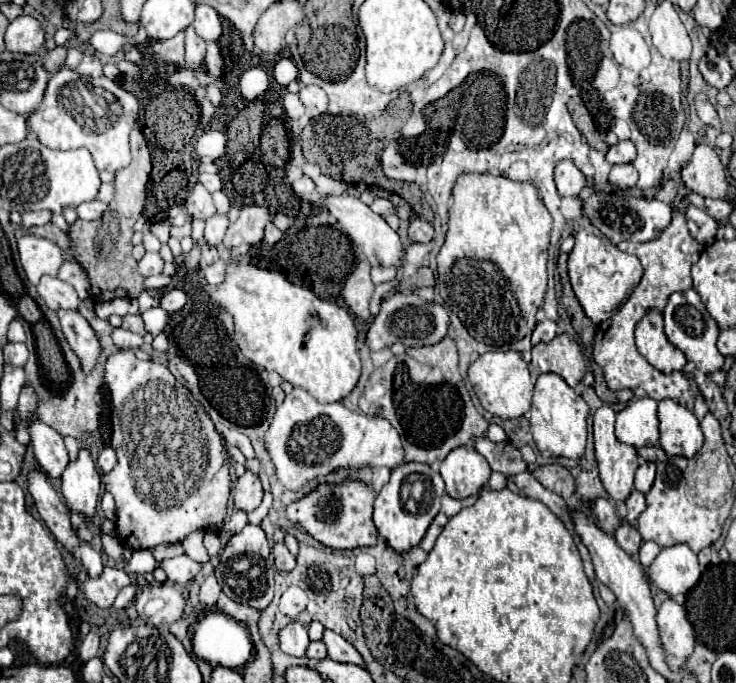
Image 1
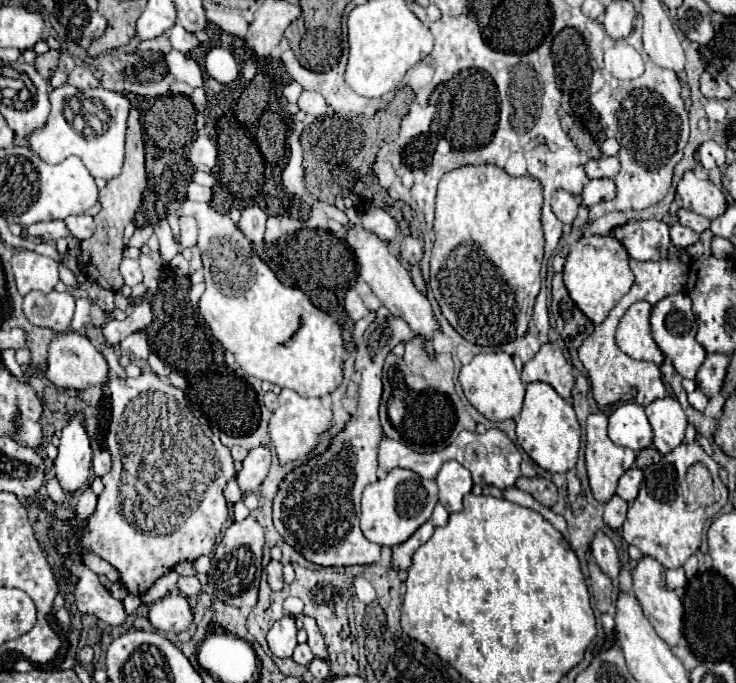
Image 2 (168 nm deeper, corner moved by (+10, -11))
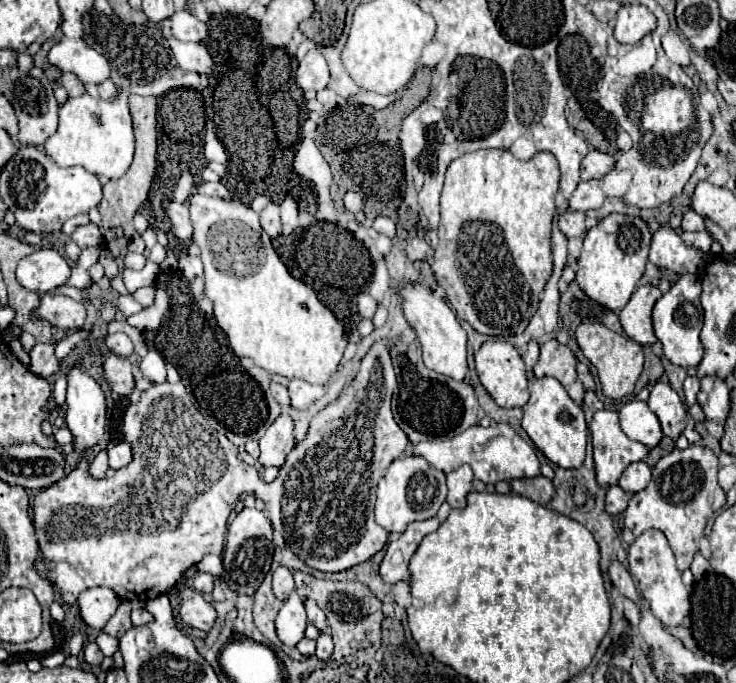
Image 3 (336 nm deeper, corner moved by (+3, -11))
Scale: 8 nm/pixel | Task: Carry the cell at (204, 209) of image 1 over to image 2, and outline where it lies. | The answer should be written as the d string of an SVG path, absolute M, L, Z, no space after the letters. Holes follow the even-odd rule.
M180 218L180 246L190 248L196 244L198 226L194 218Z

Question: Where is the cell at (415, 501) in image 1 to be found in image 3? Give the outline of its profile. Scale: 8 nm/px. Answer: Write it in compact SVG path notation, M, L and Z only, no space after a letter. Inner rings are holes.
M409 454L391 462L385 476L377 484L377 502L375 502L375 518L389 534L401 534L409 522L433 518L439 506L445 502L447 486L445 474L433 466L423 456Z

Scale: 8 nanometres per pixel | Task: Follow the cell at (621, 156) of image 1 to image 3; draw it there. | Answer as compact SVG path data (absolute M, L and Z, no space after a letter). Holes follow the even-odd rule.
M591 150L581 160L581 180L601 180L615 166L615 158L611 154Z

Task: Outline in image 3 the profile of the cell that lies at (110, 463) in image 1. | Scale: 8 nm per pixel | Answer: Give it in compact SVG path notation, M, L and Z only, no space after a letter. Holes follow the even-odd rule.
M129 442L109 444L107 452L109 452L109 466L111 466L113 470L119 470L119 468L123 468L125 464L131 462L131 444L129 444Z

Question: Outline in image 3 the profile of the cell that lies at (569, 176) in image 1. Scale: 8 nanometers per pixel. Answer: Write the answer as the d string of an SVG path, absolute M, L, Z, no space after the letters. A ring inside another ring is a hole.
M563 212L559 218L559 230L565 238L579 238L585 234L585 214L583 212Z

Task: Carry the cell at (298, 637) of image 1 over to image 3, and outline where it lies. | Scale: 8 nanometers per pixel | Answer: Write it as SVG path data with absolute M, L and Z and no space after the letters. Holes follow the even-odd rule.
M293 592L283 608L279 610L279 616L275 620L277 624L277 636L283 644L295 646L303 636L305 636L305 626L307 626L307 616L305 616L305 606L303 600L299 598L297 592Z

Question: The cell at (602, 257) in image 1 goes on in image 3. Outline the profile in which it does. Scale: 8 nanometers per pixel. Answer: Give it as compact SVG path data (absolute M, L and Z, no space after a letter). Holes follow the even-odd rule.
M613 212L601 218L593 228L585 232L577 270L577 284L581 284L581 290L591 300L597 300L597 304L609 310L621 310L629 302L631 294L635 292L645 272L649 246L651 246L651 230L641 216L627 216Z

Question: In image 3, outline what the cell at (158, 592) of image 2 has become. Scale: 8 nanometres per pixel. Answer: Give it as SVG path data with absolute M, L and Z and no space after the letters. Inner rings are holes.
M209 554L209 556L205 556L205 558L197 564L197 568L199 568L201 572L209 572L209 574L213 574L213 576L219 576L219 574L223 572L221 556L213 556L213 554Z

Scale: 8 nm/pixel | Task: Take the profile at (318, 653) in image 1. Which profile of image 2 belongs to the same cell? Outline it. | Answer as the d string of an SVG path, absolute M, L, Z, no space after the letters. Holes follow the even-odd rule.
M298 644L298 646L296 646L296 650L294 650L292 660L294 660L294 662L298 662L298 664L302 664L302 666L308 666L308 664L314 660L314 654L310 652L308 644Z

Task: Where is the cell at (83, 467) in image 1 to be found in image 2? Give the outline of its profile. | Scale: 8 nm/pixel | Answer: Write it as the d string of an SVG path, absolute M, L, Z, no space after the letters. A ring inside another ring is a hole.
M74 416L62 430L58 456L54 460L54 476L64 492L80 492L88 486L92 450L82 426L82 416Z

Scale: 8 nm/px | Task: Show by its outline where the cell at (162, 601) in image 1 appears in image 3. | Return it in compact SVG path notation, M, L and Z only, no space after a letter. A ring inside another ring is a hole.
M183 584L179 614L181 614L181 620L187 626L199 628L199 630L205 630L205 632L211 630L211 626L217 618L217 612L215 612L213 604L209 604L203 594L199 594L197 590L193 590L185 584Z

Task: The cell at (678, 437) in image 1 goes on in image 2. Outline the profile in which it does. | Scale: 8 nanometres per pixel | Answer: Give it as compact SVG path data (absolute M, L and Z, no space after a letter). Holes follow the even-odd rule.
M660 398L654 400L646 408L648 422L654 430L654 448L664 456L672 452L676 446L684 442L686 416L676 398Z

